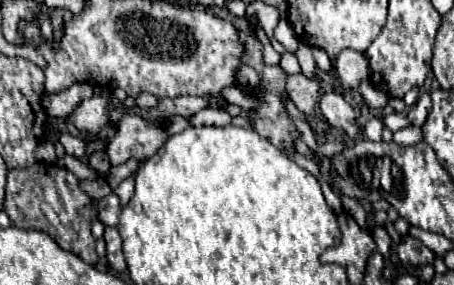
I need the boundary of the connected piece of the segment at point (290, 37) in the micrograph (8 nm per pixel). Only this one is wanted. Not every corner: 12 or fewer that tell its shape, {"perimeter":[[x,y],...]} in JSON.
{"perimeter":[[286,20],[274,28],[274,38],[288,52],[300,44]]}

